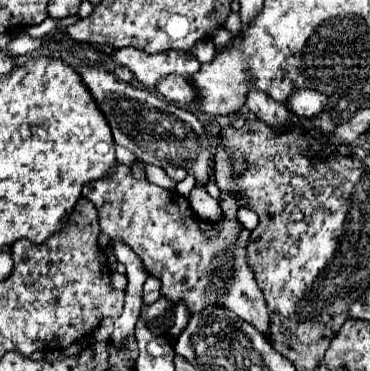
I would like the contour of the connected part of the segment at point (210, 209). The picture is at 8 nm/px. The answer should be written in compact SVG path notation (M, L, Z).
M196 185L196 187L190 191L188 201L190 201L190 207L194 209L194 213L196 213L200 219L208 219L208 221L218 221L218 219L222 219L222 211L220 211L220 207L218 207L218 201L212 199L212 197L206 193L206 189L202 189L202 187Z

